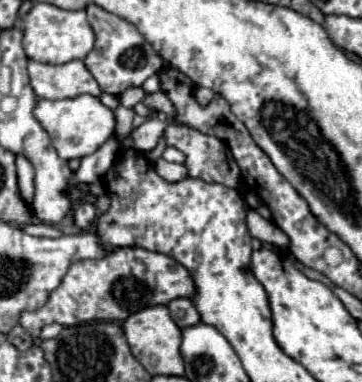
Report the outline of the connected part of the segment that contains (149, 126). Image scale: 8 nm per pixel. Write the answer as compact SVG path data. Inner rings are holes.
M149 119L145 123L141 124L137 129L131 133L131 139L135 143L135 149L139 153L151 153L159 141L159 135L161 131L167 127L165 121L159 121L159 119Z

